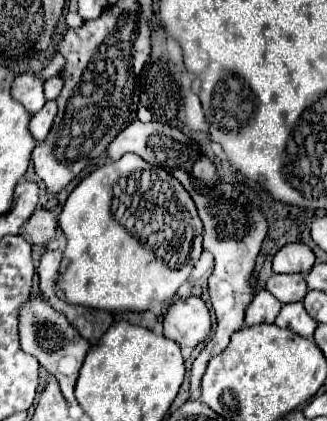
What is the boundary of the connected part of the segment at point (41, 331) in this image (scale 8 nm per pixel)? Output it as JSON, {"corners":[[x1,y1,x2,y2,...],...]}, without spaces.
{"corners":[[41,293,29,295,29,299,23,303,23,307,19,311,19,341,21,341,21,349,25,353,33,355,41,363,41,367,57,379,67,403,77,405,73,389,75,389,75,381,77,381,79,369,83,365,83,359,89,351,89,341,83,339,79,335,79,331,67,321,67,317,63,313,59,313,57,309,53,309,41,297]]}

